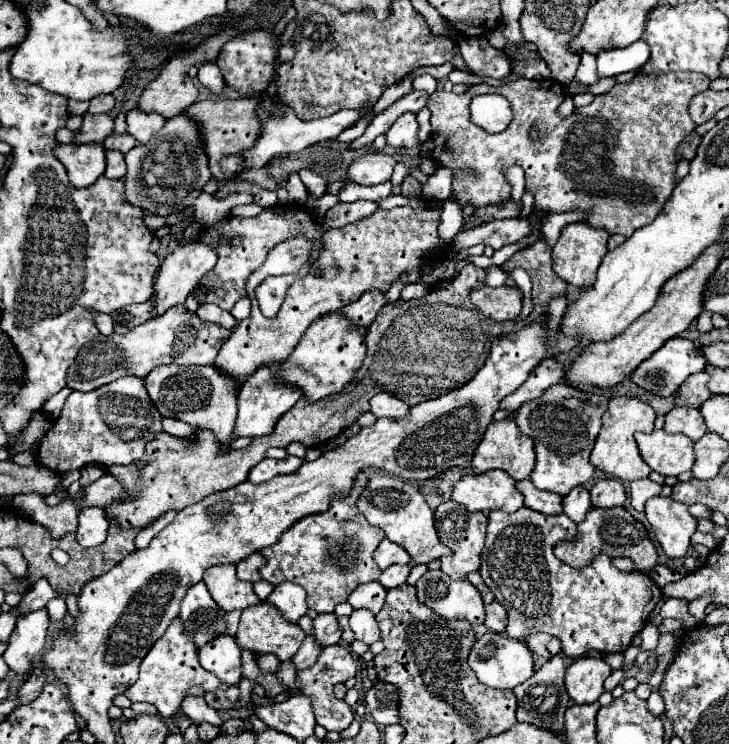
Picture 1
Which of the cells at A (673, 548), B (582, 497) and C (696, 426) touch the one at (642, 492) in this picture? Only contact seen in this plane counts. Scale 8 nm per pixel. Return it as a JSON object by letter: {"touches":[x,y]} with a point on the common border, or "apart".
{"A":{"touches":[647,500]},"B":"apart","C":"apart"}

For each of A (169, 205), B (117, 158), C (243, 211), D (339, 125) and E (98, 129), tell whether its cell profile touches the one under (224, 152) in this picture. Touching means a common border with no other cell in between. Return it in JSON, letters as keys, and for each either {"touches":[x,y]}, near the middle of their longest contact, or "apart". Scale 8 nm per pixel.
{"A":{"touches":[202,139]},"B":"apart","C":"apart","D":{"touches":[258,136]},"E":"apart"}

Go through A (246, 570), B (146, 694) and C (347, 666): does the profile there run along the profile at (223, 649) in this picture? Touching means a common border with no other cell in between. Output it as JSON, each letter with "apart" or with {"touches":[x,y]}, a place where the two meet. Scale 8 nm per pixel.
{"A":"apart","B":{"touches":[204,668]},"C":"apart"}

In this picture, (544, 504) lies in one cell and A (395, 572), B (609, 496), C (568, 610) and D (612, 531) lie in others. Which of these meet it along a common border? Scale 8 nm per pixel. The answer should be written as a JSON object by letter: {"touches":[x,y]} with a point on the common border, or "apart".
{"A":"apart","B":"apart","C":{"touches":[541,512]},"D":"apart"}

